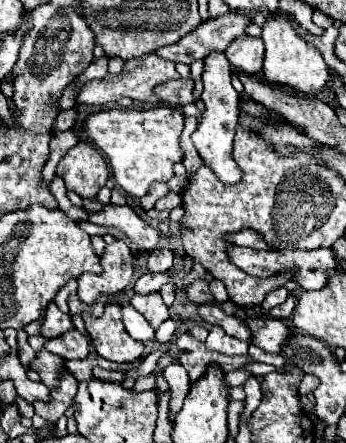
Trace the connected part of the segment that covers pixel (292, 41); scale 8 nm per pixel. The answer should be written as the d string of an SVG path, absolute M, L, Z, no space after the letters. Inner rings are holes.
M270 16L266 26L262 28L262 40L266 46L266 54L264 54L264 80L270 84L280 84L280 86L288 86L304 96L310 94L318 94L326 82L330 80L330 72L326 62L322 60L320 52L312 46L308 46L296 32L294 28L288 24L286 18L282 16Z

